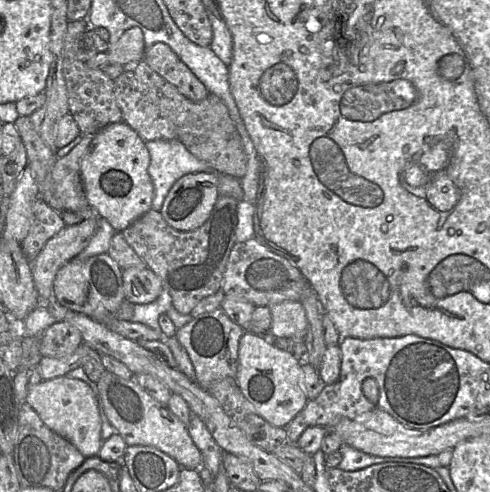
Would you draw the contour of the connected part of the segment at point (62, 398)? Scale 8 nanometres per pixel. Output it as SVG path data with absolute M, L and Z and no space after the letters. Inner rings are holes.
M66 375L43 380L33 386L25 399L43 423L52 431L67 439L84 456L97 454L102 446L102 421L91 387L79 379Z

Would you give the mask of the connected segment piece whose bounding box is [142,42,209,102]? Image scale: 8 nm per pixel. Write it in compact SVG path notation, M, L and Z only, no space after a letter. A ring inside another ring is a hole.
M158 42L145 50L143 61L165 80L173 84L187 99L198 102L209 92L203 83L165 43Z

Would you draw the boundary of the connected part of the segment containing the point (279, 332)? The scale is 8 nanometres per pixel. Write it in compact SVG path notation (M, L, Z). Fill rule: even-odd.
M283 301L269 306L271 312L271 327L269 335L272 339L287 339L293 341L304 341L307 334L306 312L299 301Z

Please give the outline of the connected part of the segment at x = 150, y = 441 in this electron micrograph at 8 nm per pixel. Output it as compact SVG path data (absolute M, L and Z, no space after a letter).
M105 371L96 384L106 417L127 446L154 447L171 456L181 468L199 470L203 466L202 455L192 441L186 425L167 405L155 400L133 378L124 379Z

